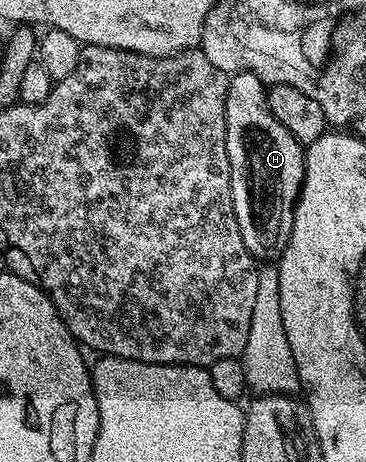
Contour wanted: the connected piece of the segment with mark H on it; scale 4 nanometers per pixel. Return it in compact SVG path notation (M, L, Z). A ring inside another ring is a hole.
M240 71L231 74L228 79L226 88L226 152L228 153L228 161L230 162L230 180L232 181L232 205L236 213L236 221L240 225L240 237L244 237L244 245L248 249L248 253L253 255L258 261L277 261L281 259L284 249L288 249L288 241L292 237L292 225L294 224L294 207L298 204L298 194L302 191L302 178L306 172L306 157L304 154L303 144L296 141L296 137L292 137L292 133L288 133L288 129L284 129L284 125L280 125L280 121L276 121L276 117L266 106L267 84L262 82L260 77L256 77L247 71Z

